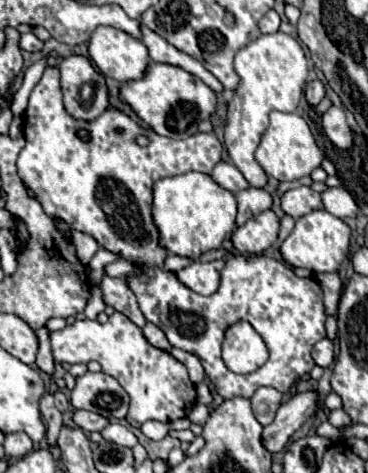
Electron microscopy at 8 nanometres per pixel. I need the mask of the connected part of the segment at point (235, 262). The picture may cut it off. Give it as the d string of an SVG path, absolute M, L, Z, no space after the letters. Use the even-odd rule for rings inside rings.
M47 66L31 90L23 114L25 146L17 156L17 170L23 184L35 190L47 216L65 220L73 230L89 234L99 246L137 266L133 274L125 276L125 282L129 282L129 288L137 296L143 316L157 324L175 348L187 350L201 360L205 374L223 398L251 398L261 386L271 386L287 394L289 388L315 366L311 348L325 336L327 316L319 282L313 278L297 278L293 270L279 260L237 254L229 258L221 274L219 290L211 296L201 296L179 282L175 272L163 270L167 254L157 246L157 226L153 226L151 214L153 184L159 178L189 170L209 174L223 154L217 136L197 132L191 138L173 140L155 134L151 128L141 128L117 108L109 108L109 112L91 122L75 120L63 106L59 78L59 70ZM79 128L89 130L93 136L89 144L77 138ZM117 128L123 128L123 134L117 134ZM139 134L149 136L149 146L143 148L135 142ZM239 318L249 320L269 348L269 360L247 376L233 374L221 360L225 328Z

